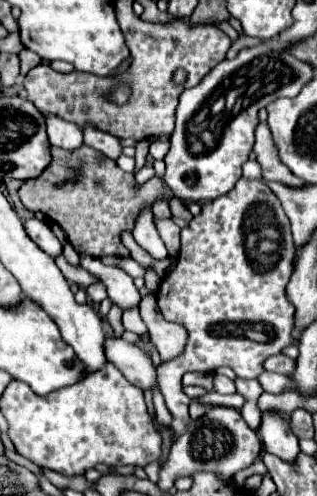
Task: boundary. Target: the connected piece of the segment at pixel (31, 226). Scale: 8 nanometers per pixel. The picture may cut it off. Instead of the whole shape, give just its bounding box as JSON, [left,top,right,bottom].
[24,219,62,259]

